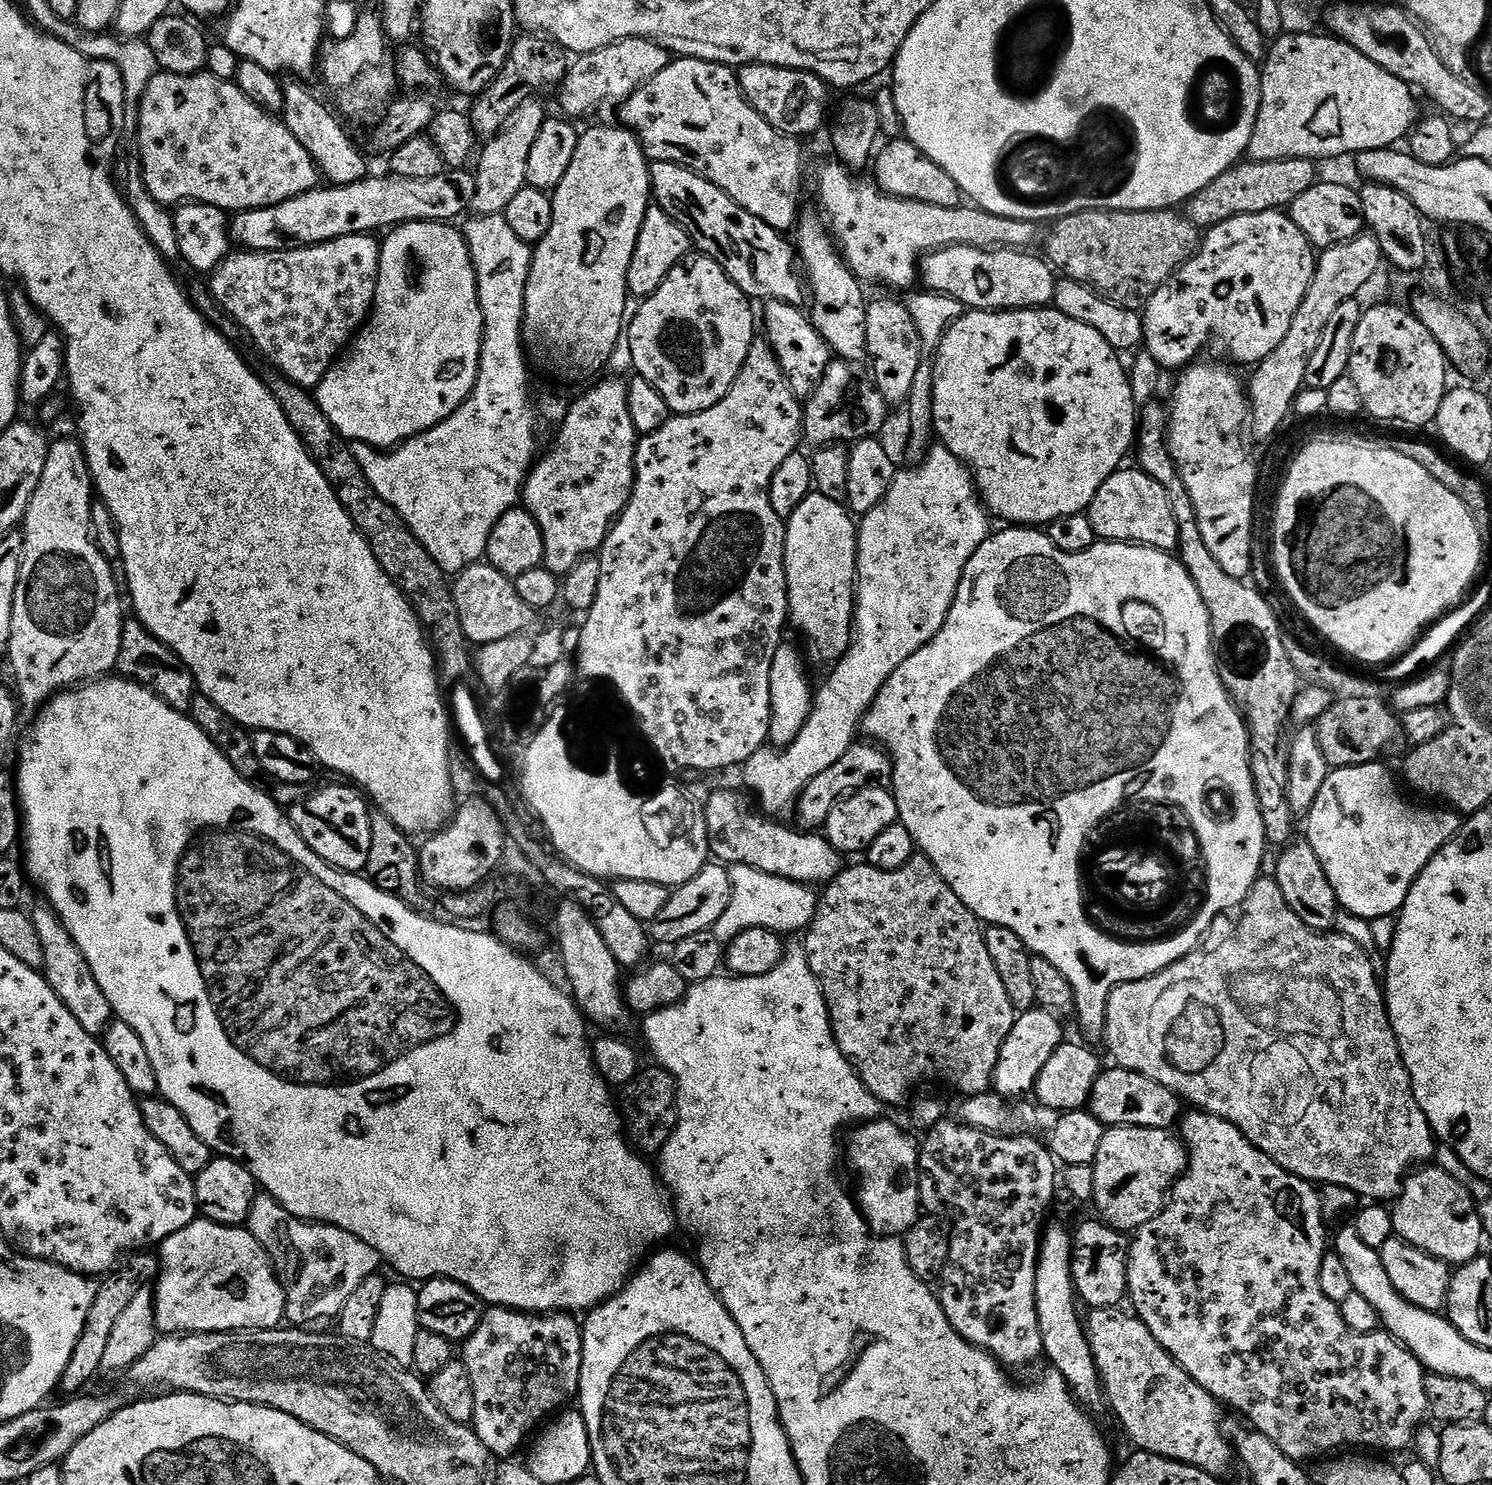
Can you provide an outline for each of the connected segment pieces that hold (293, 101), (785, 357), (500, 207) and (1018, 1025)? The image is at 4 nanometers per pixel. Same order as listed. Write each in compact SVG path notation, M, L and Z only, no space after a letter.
M290 82L284 84L284 110L282 119L284 125L302 142L302 146L310 154L316 164L319 175L324 176L329 185L353 184L369 175L368 160L360 153L358 145L352 141L352 136L340 125L341 117L331 107L327 108L310 89L307 83Z
M770 300L763 308L762 332L778 358L778 366L788 379L790 390L795 396L801 402L809 400L814 390L818 390L818 382L822 374L826 374L826 366L834 358L832 348L826 342L826 338L818 334L818 330L812 325L811 315L803 307L781 300Z
M540 102L523 104L513 114L511 120L497 136L491 137L484 149L481 147L480 165L474 168L476 189L472 199L471 211L476 216L498 216L504 213L510 201L526 186L526 158L530 158L530 150L538 138L538 130L543 126L546 113Z
M1041 1006L1017 1015L1014 1030L1010 1030L1002 1042L1002 1054L994 1070L992 1088L998 1095L1003 1098L1024 1098L1035 1089L1038 1074L1042 1074L1042 1066L1050 1062L1050 1054L1054 1054L1056 1047L1065 1039L1059 1018L1055 1011Z

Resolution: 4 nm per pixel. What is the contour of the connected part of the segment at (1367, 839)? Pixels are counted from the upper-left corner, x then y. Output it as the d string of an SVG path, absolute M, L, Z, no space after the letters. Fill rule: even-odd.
M1384 762L1334 768L1329 771L1322 790L1319 790L1306 815L1306 843L1314 846L1314 854L1318 854L1318 862L1322 862L1322 870L1326 870L1326 878L1330 878L1330 886L1334 886L1334 894L1343 911L1358 914L1364 920L1370 921L1399 913L1418 874L1422 874L1430 858L1434 858L1434 854L1445 848L1460 831L1461 813L1444 806L1432 807L1436 808L1411 808L1404 801L1395 778L1388 773Z

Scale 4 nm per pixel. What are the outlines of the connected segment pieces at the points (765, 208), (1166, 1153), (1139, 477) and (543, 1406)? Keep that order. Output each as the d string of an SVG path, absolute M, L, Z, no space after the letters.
M687 58L673 59L650 82L646 82L628 100L619 105L620 120L623 127L631 128L644 148L649 161L661 160L685 164L699 176L706 177L718 186L742 210L762 218L770 227L784 234L797 223L801 215L800 191L804 188L804 152L800 149L799 139L785 136L774 130L754 106L742 94L737 73L727 64L711 64L705 60Z
M1108 1128L1102 1138L1102 1146L1098 1146L1094 1170L1094 1194L1091 1203L1096 1204L1099 1219L1117 1228L1125 1234L1135 1233L1150 1218L1154 1218L1163 1210L1172 1185L1184 1169L1188 1167L1188 1150L1183 1140L1175 1131L1167 1128Z
M1121 466L1102 486L1098 494L1094 494L1094 502L1090 502L1087 515L1090 526L1094 526L1097 541L1111 542L1113 544L1139 544L1142 548L1157 548L1159 552L1175 553L1180 547L1178 536L1178 518L1174 518L1174 506L1170 506L1168 492L1150 474L1140 471L1139 467Z
M492 1306L462 1348L464 1365L474 1382L471 1427L493 1457L515 1457L512 1455L541 1427L540 1420L555 1417L580 1395L584 1338L581 1321L575 1315L515 1312Z

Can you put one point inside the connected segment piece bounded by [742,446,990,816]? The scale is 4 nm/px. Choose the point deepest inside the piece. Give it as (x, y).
(911, 550)

